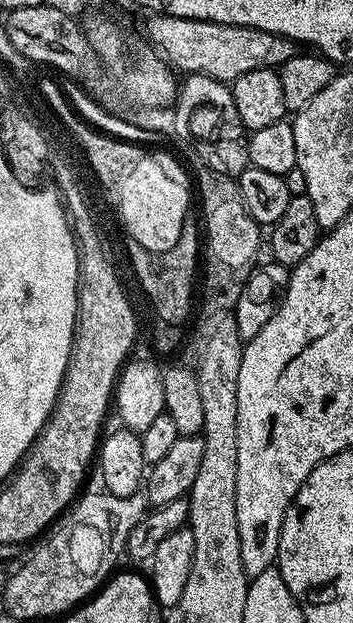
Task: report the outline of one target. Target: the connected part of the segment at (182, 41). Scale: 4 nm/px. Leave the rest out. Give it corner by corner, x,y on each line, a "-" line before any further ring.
155,17
148,25
151,39
163,50
162,58
176,72
185,71
190,75
208,75
213,79
234,81
253,69
269,67
278,69
283,60
288,58
288,40
281,35
268,31
258,31
252,27
238,27
224,23
210,23
200,19
172,19

